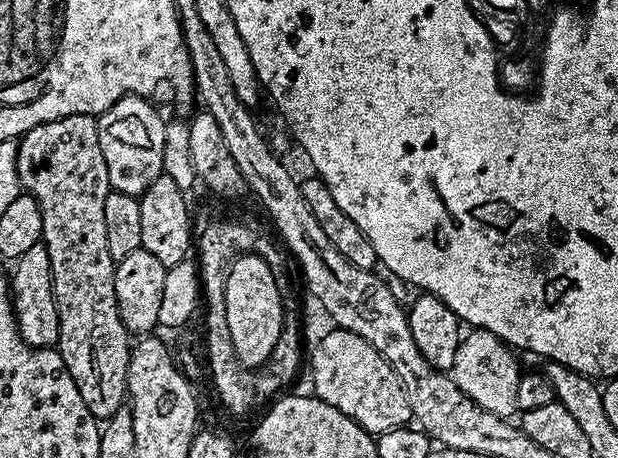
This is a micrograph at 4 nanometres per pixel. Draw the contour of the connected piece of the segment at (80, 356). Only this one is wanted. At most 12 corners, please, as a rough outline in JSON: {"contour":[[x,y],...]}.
{"contour":[[97,118],[17,142],[43,216],[56,349],[94,418],[127,402]]}

